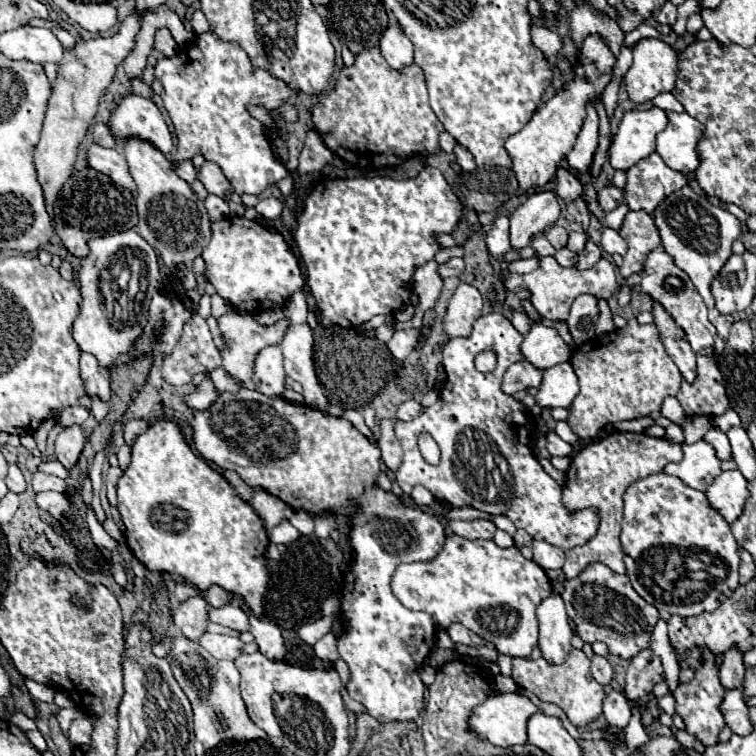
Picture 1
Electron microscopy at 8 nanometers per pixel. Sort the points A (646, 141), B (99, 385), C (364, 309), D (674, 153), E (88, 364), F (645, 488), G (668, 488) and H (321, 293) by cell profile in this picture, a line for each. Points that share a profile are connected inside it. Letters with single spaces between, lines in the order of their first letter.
A
B E
C H
D
F G

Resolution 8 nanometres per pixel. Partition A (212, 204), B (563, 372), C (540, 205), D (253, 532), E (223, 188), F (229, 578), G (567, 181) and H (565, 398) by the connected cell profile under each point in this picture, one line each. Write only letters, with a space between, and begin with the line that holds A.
A
B H
C
D F
E
G

